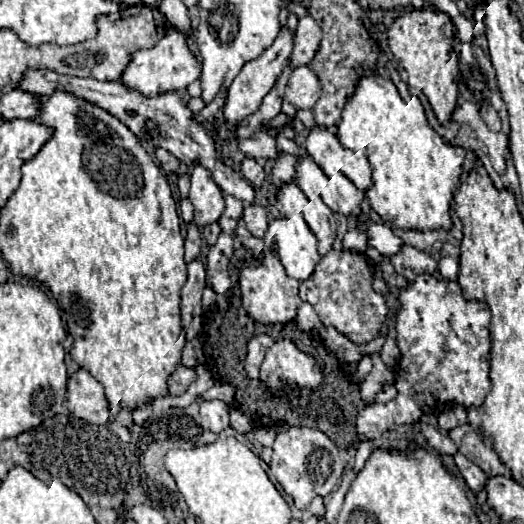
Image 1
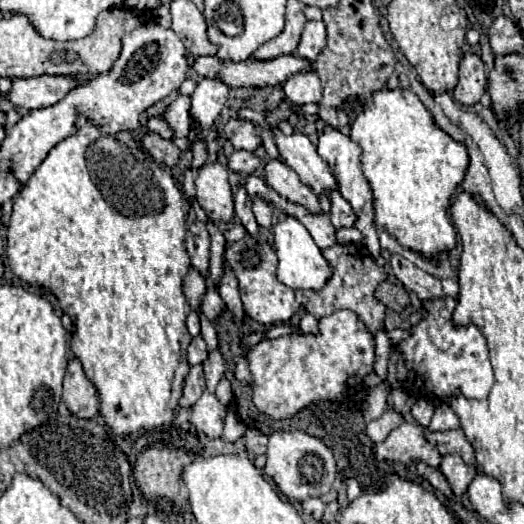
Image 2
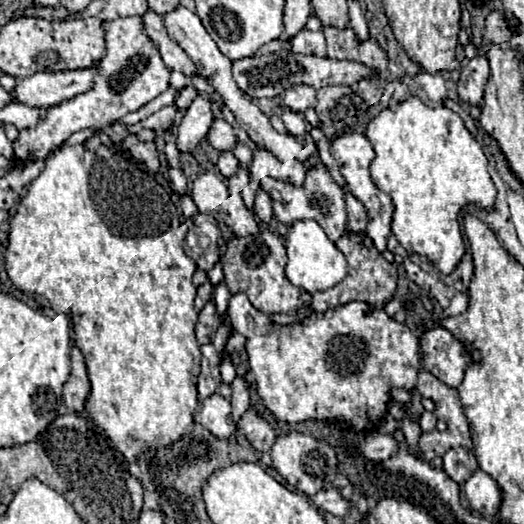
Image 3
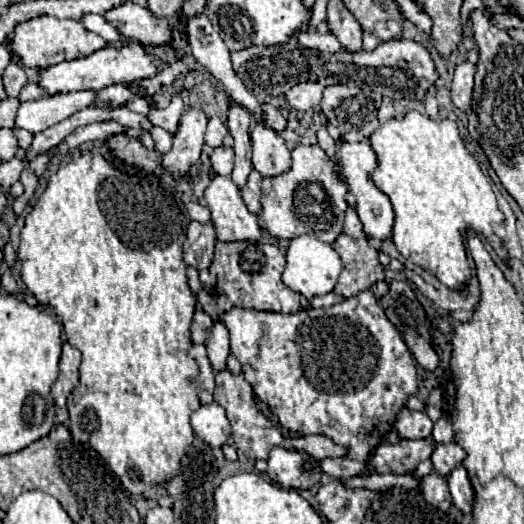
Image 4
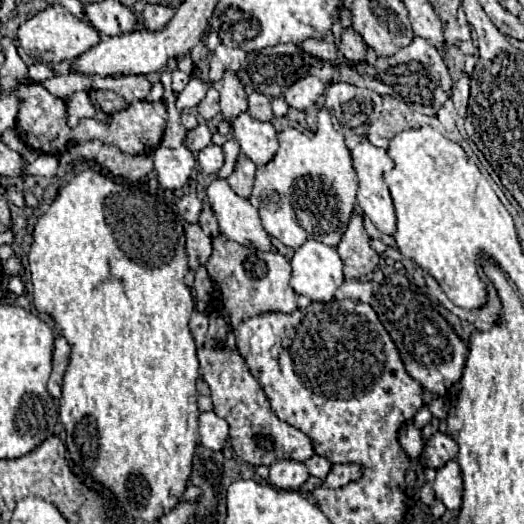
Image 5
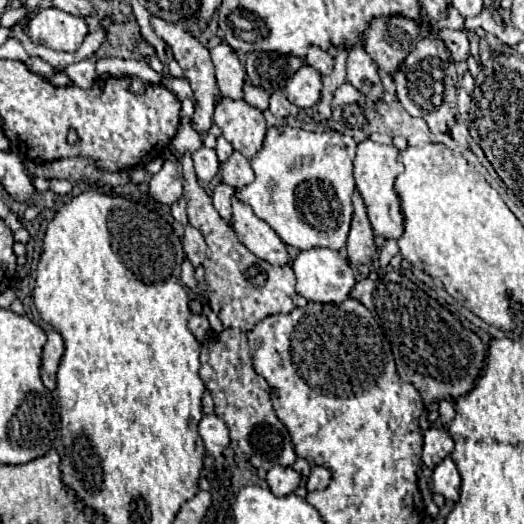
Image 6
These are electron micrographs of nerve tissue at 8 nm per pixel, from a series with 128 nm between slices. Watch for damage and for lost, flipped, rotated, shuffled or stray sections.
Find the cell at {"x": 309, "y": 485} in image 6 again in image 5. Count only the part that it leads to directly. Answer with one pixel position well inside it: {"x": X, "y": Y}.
{"x": 340, "y": 475}

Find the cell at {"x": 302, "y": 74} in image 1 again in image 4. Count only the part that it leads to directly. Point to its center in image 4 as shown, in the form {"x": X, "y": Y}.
{"x": 307, "y": 96}

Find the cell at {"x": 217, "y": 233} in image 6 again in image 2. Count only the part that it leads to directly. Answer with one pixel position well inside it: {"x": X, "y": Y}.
{"x": 253, "y": 262}

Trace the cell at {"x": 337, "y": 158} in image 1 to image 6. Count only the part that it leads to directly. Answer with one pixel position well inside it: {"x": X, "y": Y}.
{"x": 376, "y": 167}

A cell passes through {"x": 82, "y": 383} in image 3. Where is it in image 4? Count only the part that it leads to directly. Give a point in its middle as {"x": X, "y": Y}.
{"x": 70, "y": 362}

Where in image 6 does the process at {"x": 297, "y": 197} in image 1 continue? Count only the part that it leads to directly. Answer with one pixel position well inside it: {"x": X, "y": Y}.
{"x": 245, "y": 128}

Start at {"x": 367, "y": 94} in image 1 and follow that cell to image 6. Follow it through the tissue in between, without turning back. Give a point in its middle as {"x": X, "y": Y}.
{"x": 458, "y": 228}

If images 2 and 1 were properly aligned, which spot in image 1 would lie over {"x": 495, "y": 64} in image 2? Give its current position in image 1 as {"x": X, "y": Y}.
{"x": 499, "y": 59}

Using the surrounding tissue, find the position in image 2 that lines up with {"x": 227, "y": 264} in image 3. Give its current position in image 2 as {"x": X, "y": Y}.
{"x": 221, "y": 267}

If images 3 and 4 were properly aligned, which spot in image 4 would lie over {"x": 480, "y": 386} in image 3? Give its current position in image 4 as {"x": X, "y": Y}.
{"x": 474, "y": 389}

